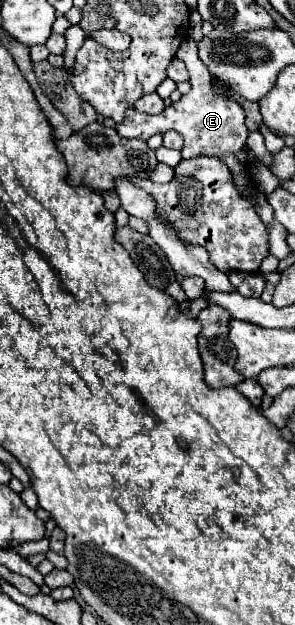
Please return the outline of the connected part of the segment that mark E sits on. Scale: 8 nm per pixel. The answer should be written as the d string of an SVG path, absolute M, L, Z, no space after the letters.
M184 39L180 49L176 51L176 57L180 57L180 61L184 61L184 65L190 71L190 91L186 95L182 95L180 101L172 103L168 109L164 109L164 113L160 113L156 117L144 115L144 113L136 111L134 107L128 107L126 113L124 113L124 121L120 125L116 125L116 131L118 131L120 137L144 139L146 141L156 131L164 133L168 129L174 129L184 139L184 147L182 147L182 157L184 159L192 159L192 157L200 157L200 155L220 157L230 167L230 171L234 175L234 183L238 185L240 195L244 195L244 187L254 185L250 175L246 173L248 171L246 165L242 165L236 159L236 153L246 147L246 137L248 137L248 129L244 125L244 109L234 99L222 99L220 95L216 95L212 91L210 71L200 61L198 47L196 47L194 39Z

